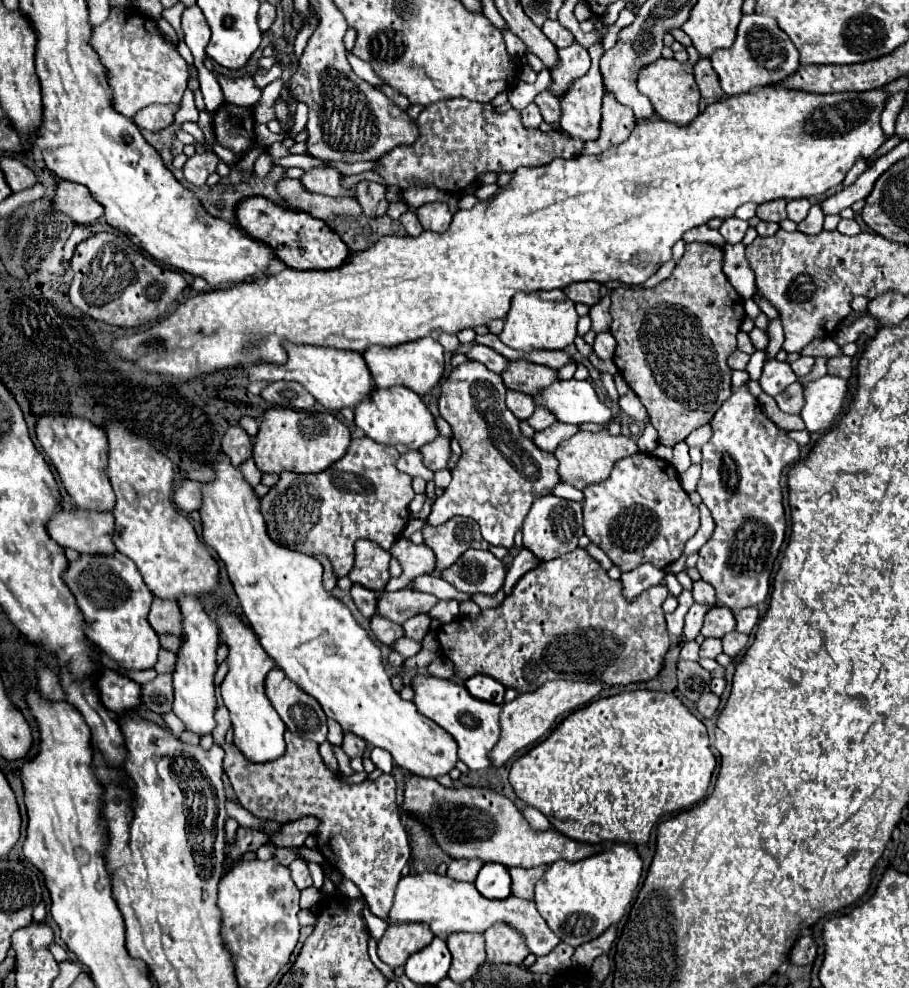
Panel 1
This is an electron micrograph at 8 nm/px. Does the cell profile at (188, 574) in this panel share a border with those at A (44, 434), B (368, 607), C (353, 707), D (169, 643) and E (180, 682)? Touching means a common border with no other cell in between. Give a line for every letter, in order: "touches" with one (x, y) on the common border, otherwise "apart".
A: touches (105, 469)
B: apart
C: touches (203, 541)
D: apart
E: touches (188, 594)

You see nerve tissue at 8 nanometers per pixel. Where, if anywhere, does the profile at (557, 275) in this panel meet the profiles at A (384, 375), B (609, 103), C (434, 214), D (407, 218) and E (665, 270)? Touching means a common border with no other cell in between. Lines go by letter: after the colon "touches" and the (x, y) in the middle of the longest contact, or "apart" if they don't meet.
A: touches (400, 344)
B: touches (612, 145)
C: touches (444, 231)
D: touches (414, 236)
E: touches (656, 271)

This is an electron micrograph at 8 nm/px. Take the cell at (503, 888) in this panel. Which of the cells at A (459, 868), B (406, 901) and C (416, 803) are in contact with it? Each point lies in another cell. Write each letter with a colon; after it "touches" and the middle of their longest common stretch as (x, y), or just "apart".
A: touches (478, 872)
B: touches (486, 896)
C: touches (496, 863)

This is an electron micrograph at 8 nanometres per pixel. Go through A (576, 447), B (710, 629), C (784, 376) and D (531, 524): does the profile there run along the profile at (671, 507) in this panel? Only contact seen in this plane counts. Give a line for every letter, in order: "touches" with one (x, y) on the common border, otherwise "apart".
A: touches (611, 470)
B: apart
C: apart
D: touches (583, 517)

